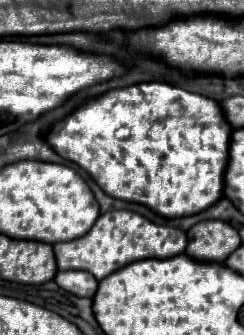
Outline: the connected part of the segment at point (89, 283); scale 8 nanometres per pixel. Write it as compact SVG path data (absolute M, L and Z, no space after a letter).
M60 271L54 281L58 287L78 297L94 297L98 289L98 281L94 275L88 275L88 271Z

